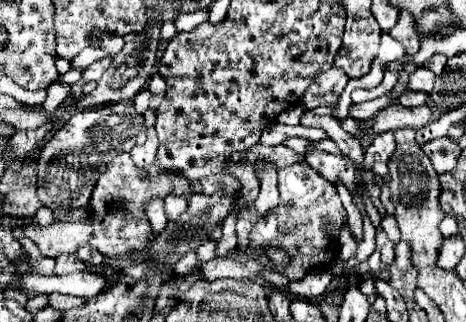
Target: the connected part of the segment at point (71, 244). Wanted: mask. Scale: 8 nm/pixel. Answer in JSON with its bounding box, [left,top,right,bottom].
[23,220,91,258]

